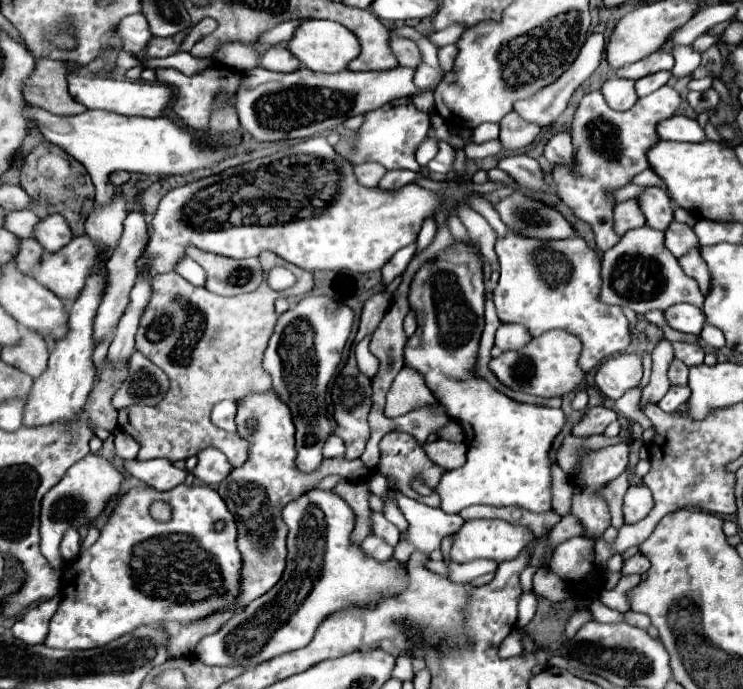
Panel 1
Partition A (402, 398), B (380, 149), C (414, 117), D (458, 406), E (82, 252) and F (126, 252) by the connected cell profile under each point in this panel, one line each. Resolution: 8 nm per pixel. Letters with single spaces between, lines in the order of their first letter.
A
B C
D
E
F

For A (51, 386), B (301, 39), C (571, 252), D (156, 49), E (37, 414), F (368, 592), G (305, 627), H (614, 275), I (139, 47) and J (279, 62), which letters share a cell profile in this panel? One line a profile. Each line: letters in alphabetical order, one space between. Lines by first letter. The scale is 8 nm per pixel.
A E
B
C
D
F G
H
I
J

